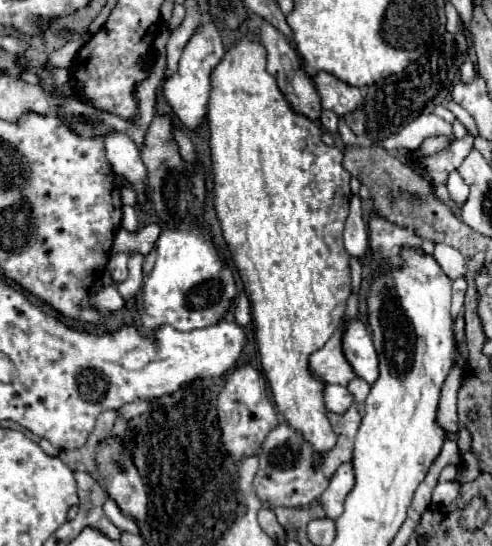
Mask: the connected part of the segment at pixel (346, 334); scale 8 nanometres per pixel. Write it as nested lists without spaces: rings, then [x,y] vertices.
[[[347,318],[343,326],[347,326],[347,330],[343,330],[343,354],[347,354],[347,362],[351,362],[351,368],[359,378],[373,384],[379,376],[379,360],[369,328],[357,318]]]

